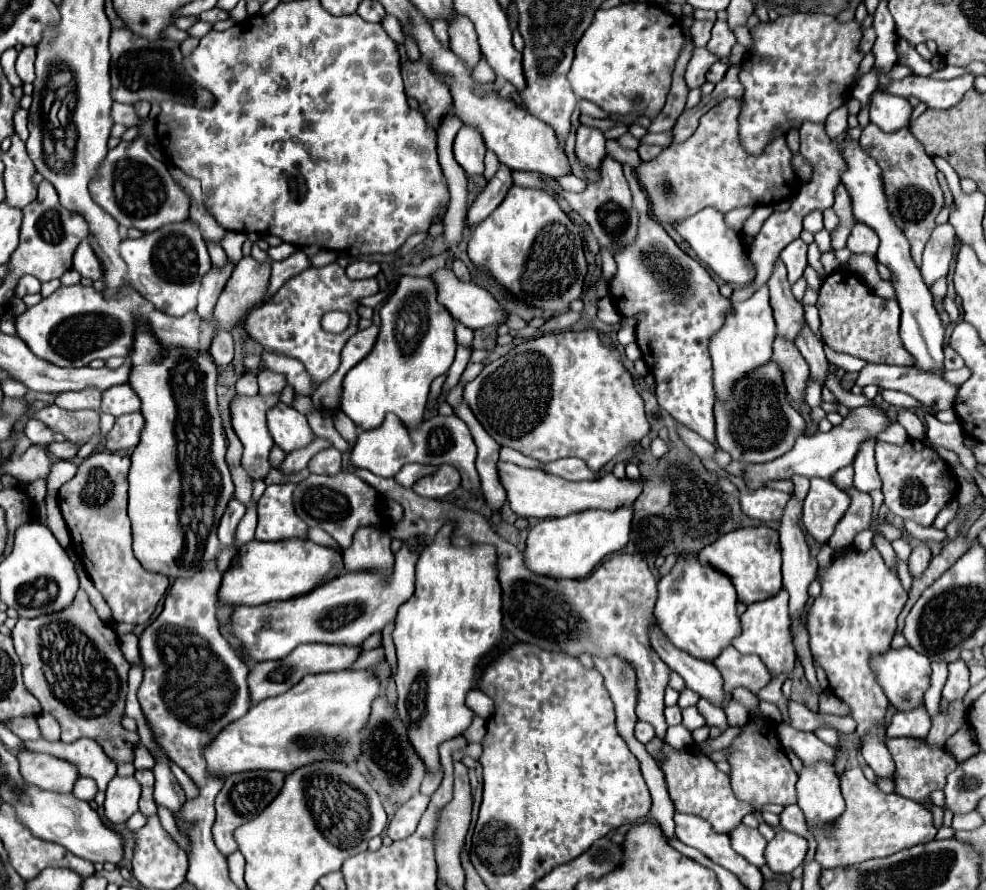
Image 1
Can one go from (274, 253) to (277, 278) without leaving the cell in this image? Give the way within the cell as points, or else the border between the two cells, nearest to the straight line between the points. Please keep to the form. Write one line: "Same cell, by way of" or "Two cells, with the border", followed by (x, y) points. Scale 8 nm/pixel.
Two cells, with the border (271, 262), (283, 261), (283, 259), (287, 259), (289, 255), (292, 255), (297, 250), (297, 248)

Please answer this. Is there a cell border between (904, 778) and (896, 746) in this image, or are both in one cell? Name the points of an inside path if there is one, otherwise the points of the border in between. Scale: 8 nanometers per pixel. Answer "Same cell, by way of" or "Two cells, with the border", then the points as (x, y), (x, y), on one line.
Same cell, by way of (909, 766)

